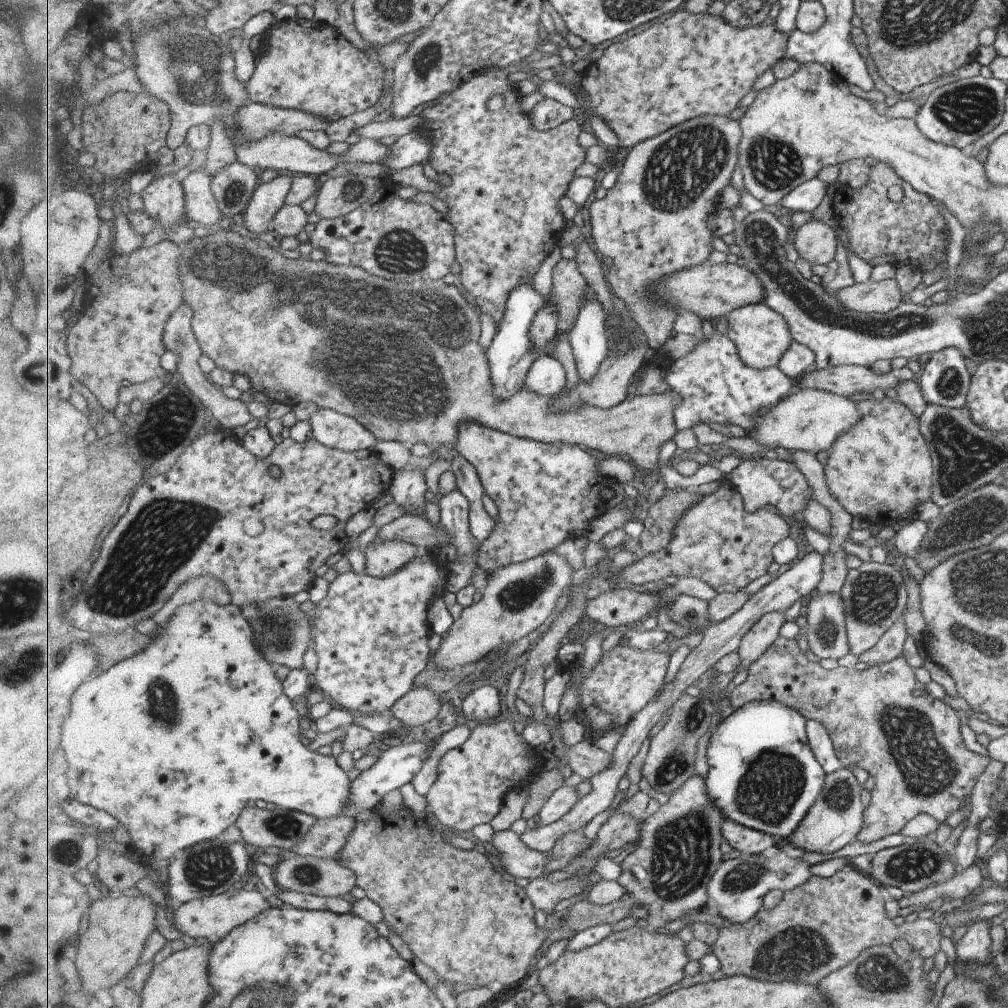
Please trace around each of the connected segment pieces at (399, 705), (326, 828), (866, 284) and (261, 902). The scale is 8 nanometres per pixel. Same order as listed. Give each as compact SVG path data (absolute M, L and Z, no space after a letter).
M426 687L412 689L403 696L392 708L396 719L412 728L428 724L440 716L442 704L439 695Z
M350 816L318 820L310 834L292 851L302 857L327 859L336 856L342 852L358 823L356 817Z
M892 276L883 281L872 280L856 281L851 287L840 289L834 297L842 307L857 312L858 314L887 313L894 310L900 304L900 293L896 279Z
M232 889L218 896L211 896L193 900L178 905L172 925L186 936L200 941L221 940L235 931L239 926L245 925L253 918L259 917L262 912L271 909L266 895L268 892L257 892L245 889Z

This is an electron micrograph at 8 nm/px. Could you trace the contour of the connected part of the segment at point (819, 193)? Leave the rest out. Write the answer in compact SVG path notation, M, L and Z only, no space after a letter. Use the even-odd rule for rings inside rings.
M818 177L807 180L801 187L794 189L782 202L793 212L814 212L826 194L826 186Z

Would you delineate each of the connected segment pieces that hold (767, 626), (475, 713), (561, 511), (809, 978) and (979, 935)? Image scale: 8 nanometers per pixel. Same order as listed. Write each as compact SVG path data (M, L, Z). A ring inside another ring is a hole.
M770 612L764 614L764 618L754 624L754 628L744 636L740 646L740 666L736 674L749 668L760 660L774 643L782 637L781 630L786 623L784 612Z
M490 684L473 690L472 694L463 702L463 712L469 719L468 724L471 720L479 720L482 723L486 723L486 720L498 718L502 714L502 696L500 696L500 691L496 686L491 686Z
M474 421L461 424L460 438L455 447L479 470L487 494L498 506L500 521L497 522L497 531L481 548L481 566L487 572L535 559L564 540L586 536L594 518L606 512L600 486L604 478L598 474L598 458L584 450L584 446L560 443L552 447L551 444L511 435Z
M845 867L829 878L810 878L805 885L785 893L778 906L762 909L749 923L726 923L722 926L714 951L726 977L748 975L765 981L802 981L816 985L832 971L837 971L856 959L865 948L890 946L892 940L902 939L904 928L896 926L886 916L884 906L886 902L880 892L880 884L855 867Z
M976 921L967 926L960 942L957 942L956 954L964 962L976 961L992 963L996 968L994 957L989 956L990 927L986 921Z

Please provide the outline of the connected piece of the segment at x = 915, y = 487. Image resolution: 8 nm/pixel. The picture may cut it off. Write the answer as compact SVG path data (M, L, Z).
M889 397L858 400L855 405L859 419L834 439L826 465L823 466L829 491L844 510L869 523L879 523L885 527L914 517L916 507L925 500L931 500L934 472L929 446L919 429L919 418L906 405Z

